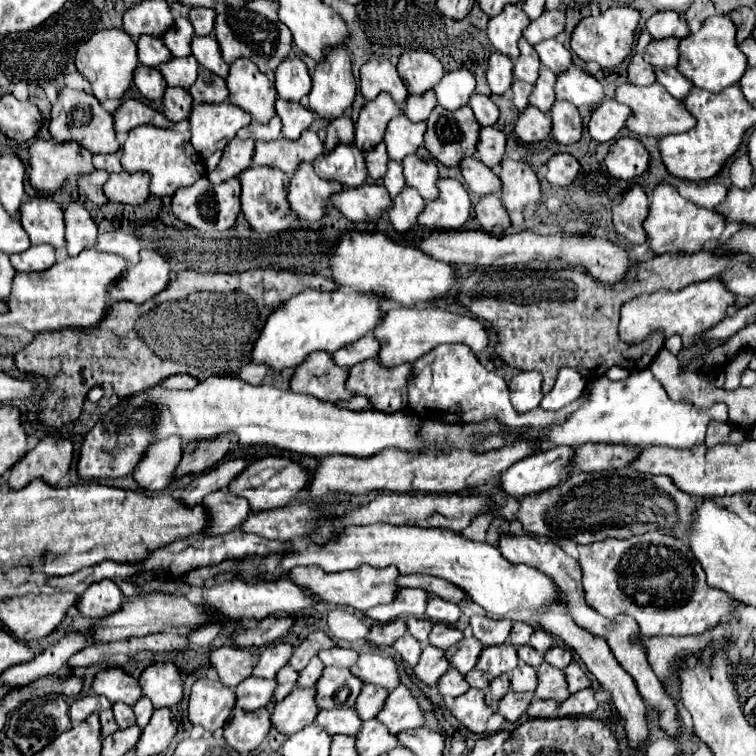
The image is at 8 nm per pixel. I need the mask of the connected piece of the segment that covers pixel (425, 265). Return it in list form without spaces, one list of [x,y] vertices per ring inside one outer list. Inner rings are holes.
[[[378,231],[342,233],[336,253],[330,255],[330,271],[332,279],[346,291],[384,295],[384,299],[394,299],[406,307],[442,297],[454,283],[454,271],[448,263],[440,263],[416,247],[398,245],[394,239]]]

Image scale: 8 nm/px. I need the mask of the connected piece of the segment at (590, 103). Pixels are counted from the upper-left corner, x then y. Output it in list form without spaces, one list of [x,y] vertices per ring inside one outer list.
[[[576,65],[568,69],[556,81],[556,99],[570,101],[576,107],[594,109],[604,97],[604,89],[596,77],[578,69]]]

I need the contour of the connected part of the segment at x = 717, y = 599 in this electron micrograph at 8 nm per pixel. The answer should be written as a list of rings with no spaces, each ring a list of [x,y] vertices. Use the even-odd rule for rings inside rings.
[[[644,533],[632,539],[604,539],[578,547],[580,567],[582,567],[582,585],[586,591],[586,601],[600,615],[612,619],[620,613],[630,615],[640,625],[640,635],[700,635],[710,627],[716,627],[720,621],[734,615],[734,607],[724,591],[708,587],[706,575],[700,563],[694,561],[692,551],[678,539],[660,533]]]

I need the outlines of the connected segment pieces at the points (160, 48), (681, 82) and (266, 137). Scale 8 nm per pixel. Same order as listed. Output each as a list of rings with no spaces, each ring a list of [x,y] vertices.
[[[144,37],[144,39],[138,39],[136,43],[140,51],[140,63],[146,67],[160,67],[162,63],[168,63],[172,59],[172,53],[162,39]]]
[[[658,67],[654,71],[658,77],[658,83],[662,83],[672,97],[676,97],[678,101],[688,97],[688,91],[692,89],[692,81],[686,79],[676,67]]]
[[[274,117],[266,125],[260,125],[260,123],[252,121],[244,131],[248,131],[248,137],[252,137],[256,141],[272,141],[272,139],[278,139],[280,137],[282,123],[280,123],[280,117]]]

